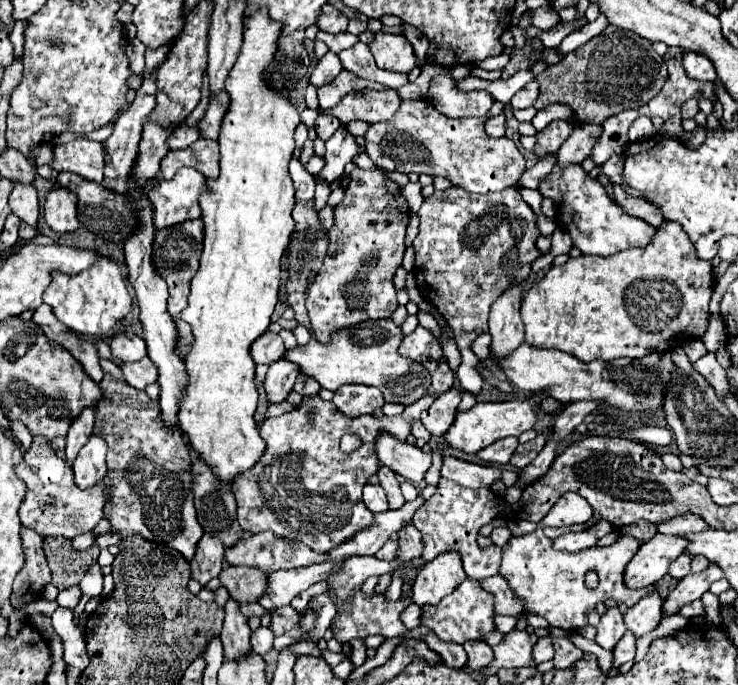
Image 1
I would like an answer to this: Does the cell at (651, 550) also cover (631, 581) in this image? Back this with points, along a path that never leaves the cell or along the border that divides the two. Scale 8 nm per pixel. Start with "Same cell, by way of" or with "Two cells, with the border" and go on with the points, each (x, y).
Same cell, by way of (640, 569), (637, 581)

